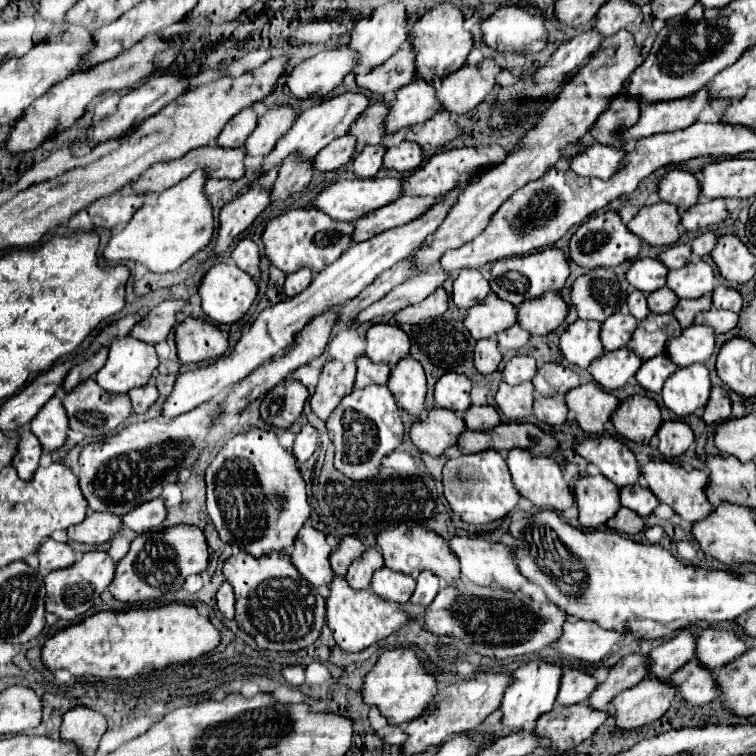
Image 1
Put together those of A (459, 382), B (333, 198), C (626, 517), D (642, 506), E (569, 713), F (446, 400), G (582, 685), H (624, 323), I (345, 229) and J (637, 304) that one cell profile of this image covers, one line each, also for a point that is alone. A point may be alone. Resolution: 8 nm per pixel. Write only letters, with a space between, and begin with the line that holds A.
A F
B
C
D
E
G
H
I
J

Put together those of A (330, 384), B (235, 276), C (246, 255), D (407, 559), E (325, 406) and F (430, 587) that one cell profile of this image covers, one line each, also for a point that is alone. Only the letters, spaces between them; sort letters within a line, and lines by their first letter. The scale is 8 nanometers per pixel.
A E
B
C
D
F

